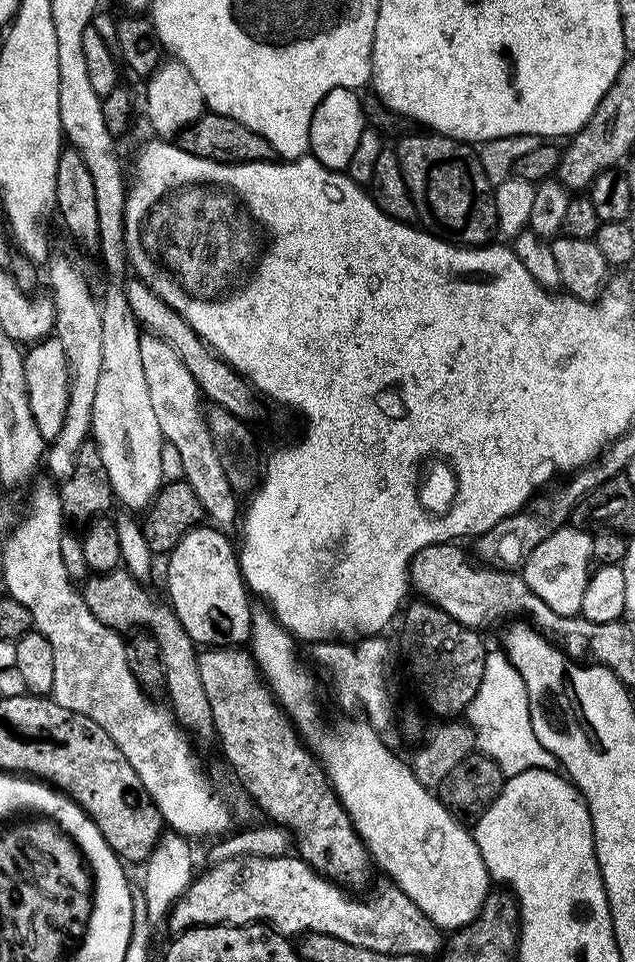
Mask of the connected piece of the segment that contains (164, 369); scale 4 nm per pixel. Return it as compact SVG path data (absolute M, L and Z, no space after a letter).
M144 334L140 338L140 353L142 354L142 370L146 373L146 390L150 390L150 402L154 406L154 414L158 417L158 430L162 430L165 441L179 451L182 458L183 479L198 494L198 502L204 507L204 515L215 527L221 530L237 527L238 508L236 512L237 493L232 491L228 475L224 469L224 462L220 458L220 451L216 448L214 438L208 429L205 409L200 409L202 393L200 387L194 382L190 370L182 362L182 358L177 354L161 336L155 334Z

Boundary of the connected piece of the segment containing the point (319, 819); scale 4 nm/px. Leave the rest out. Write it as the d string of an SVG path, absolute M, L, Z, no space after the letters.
M244 646L205 647L197 655L196 661L198 675L202 678L202 687L206 690L206 699L210 702L215 739L220 739L220 748L224 751L233 774L248 791L249 798L268 815L265 817L271 823L278 824L291 833L294 837L295 851L311 868L315 868L317 872L341 886L362 883L368 876L368 868L370 869L368 849L360 841L360 836L352 825L352 819L340 804L336 793L332 791L320 762L302 743L291 719L273 696L272 689L262 679L251 651Z

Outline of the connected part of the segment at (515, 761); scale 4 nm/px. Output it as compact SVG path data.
M503 651L488 652L482 674L482 686L474 694L466 713L466 723L472 728L474 744L483 755L489 756L504 771L505 777L520 774L531 768L555 769L558 761L538 742L534 726L530 722L530 706L522 674L518 674Z

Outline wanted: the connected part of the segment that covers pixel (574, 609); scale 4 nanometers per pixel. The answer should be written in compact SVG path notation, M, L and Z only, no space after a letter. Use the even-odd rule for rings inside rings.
M565 526L559 528L546 542L542 542L530 554L530 558L522 566L522 575L526 586L534 590L550 610L559 616L574 616L582 606L582 594L586 594L590 567L594 557L592 553L592 539L583 527Z

